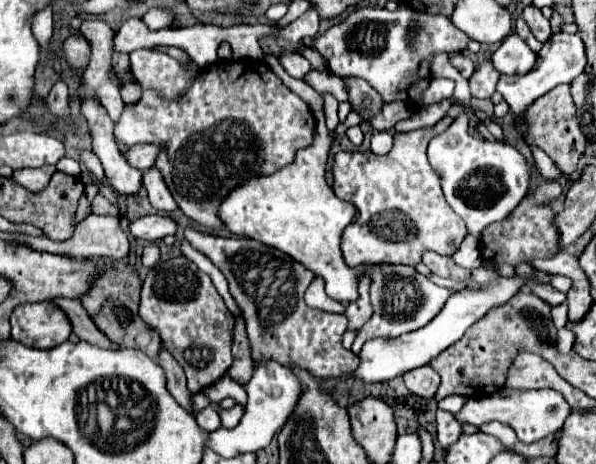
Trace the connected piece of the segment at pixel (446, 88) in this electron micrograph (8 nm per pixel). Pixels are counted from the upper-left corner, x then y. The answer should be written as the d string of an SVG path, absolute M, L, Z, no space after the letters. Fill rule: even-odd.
M434 78L428 86L428 90L424 92L424 98L422 98L422 104L420 106L428 106L432 102L440 102L444 98L450 98L452 92L454 92L455 83L453 80L445 78Z

